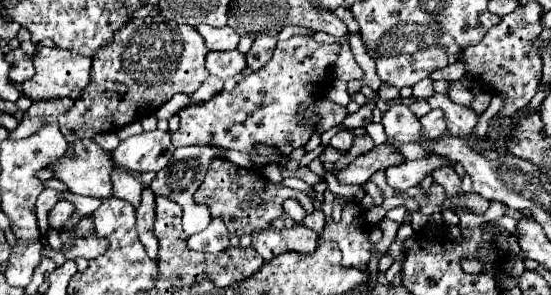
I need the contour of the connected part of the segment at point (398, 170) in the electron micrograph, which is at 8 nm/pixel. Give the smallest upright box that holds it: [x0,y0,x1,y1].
[385,155,449,191]

